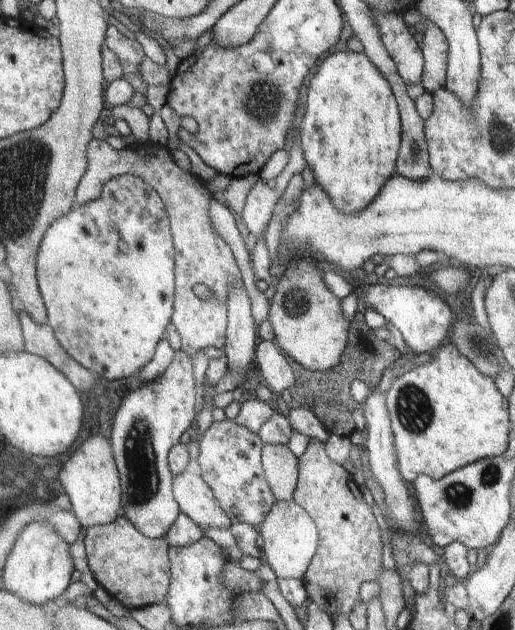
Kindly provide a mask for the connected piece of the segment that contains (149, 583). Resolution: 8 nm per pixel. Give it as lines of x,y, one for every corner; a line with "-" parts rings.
123,514
108,525
87,528
85,551
95,581
128,609
165,603
170,586
170,544
166,537
149,538

